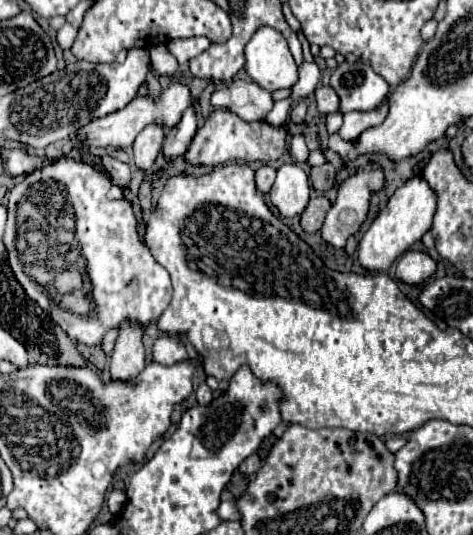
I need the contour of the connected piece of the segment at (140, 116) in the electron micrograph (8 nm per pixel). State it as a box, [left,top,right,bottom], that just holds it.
[77,82,193,150]

